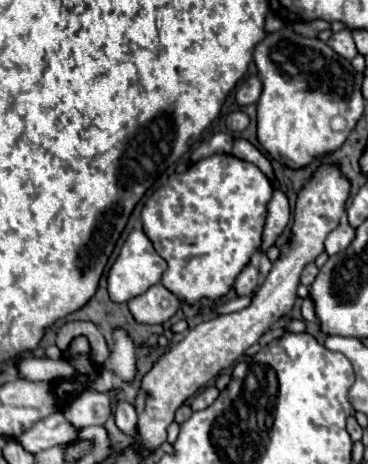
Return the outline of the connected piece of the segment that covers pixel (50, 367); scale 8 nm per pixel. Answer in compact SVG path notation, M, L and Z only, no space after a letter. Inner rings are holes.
M20 358L16 362L16 370L22 378L32 382L54 382L56 378L72 378L74 370L62 358Z

